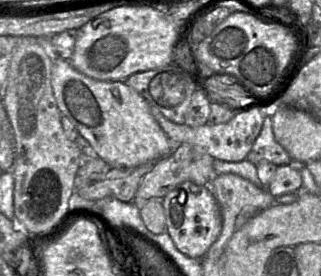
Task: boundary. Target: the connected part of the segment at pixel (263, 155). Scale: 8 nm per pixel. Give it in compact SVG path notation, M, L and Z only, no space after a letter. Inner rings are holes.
M265 117L261 131L248 153L246 160L256 166L260 162L271 162L277 166L291 163L291 157L274 137L272 117Z

